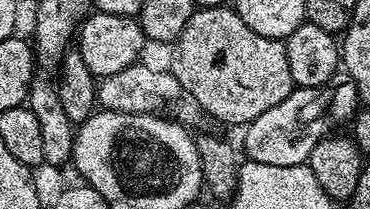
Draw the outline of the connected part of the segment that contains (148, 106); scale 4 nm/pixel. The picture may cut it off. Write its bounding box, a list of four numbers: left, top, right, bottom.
[96,61,201,128]

